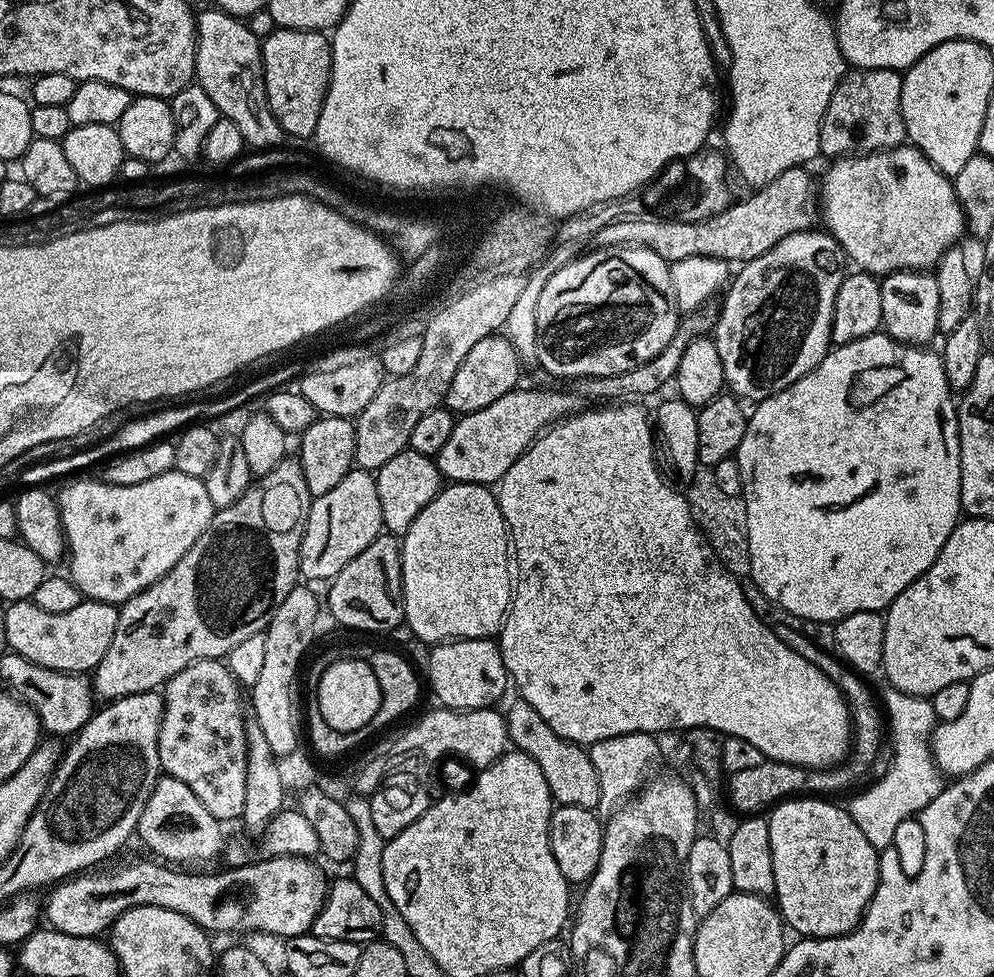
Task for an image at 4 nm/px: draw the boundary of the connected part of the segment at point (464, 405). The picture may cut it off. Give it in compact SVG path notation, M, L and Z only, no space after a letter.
M497 334L482 338L482 342L476 343L471 348L470 354L462 358L462 366L458 366L458 372L453 374L454 382L450 382L450 390L444 396L444 404L453 414L482 410L482 406L498 402L502 394L511 392L517 387L521 383L520 372L522 373L520 355L507 335Z

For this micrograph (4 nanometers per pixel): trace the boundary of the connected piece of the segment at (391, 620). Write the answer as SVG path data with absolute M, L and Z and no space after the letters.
M381 534L327 585L328 608L342 627L356 632L388 632L404 624L400 545L395 535Z

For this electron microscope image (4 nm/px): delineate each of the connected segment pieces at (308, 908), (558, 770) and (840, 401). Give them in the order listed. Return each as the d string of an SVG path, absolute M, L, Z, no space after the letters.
M269 856L267 858L260 858L260 861L258 861L257 864L245 862L235 866L228 866L225 867L225 872L214 872L210 876L200 873L202 872L200 870L177 870L175 867L169 866L167 863L157 862L152 858L149 859L150 860L132 860L129 864L118 865L117 868L108 868L109 866L104 866L99 870L85 870L77 875L68 877L66 880L59 881L59 883L49 891L53 892L49 894L48 901L45 899L42 904L42 912L46 917L47 923L62 934L99 937L101 934L107 933L109 929L111 929L113 921L126 910L133 908L134 906L153 904L154 906L162 906L166 910L178 910L178 914L186 914L186 918L190 918L198 927L204 929L204 931L209 934L215 934L215 932L269 932L270 935L281 936L281 938L303 936L311 933L314 918L322 910L324 900L328 896L328 889L330 887L329 877L324 877L323 870L315 864L317 861L303 856Z
M516 698L504 717L508 727L508 739L511 747L517 752L525 752L534 762L538 762L542 774L546 774L546 786L550 786L550 794L557 805L582 806L593 810L601 807L600 787L598 786L598 770L594 770L594 762L590 762L587 751L574 740L562 738L530 706L527 700Z
M877 330L866 338L858 338L849 344L835 345L824 355L822 362L818 362L818 366L814 366L814 370L810 370L802 378L798 378L798 382L786 386L786 390L759 401L753 407L756 409L751 409L746 434L742 434L742 442L738 446L734 457L738 462L738 470L742 470L742 486L744 487L742 497L746 504L746 525L749 527L750 575L754 582L758 584L759 589L762 590L762 594L766 594L770 602L784 608L789 617L794 618L794 616L797 616L800 620L812 620L811 622L835 622L846 618L850 614L858 614L859 612L883 613L892 605L894 598L898 598L898 594L902 594L902 590L906 590L906 586L910 586L910 582L914 582L922 573L930 570L930 566L938 558L942 546L946 546L946 538L950 538L950 534L960 523L962 509L960 507L960 439L958 438L958 418L956 417L958 404L954 396L952 400L954 389L946 378L941 353L939 351L927 352L928 350L924 346L902 344L899 340L895 340L893 336Z

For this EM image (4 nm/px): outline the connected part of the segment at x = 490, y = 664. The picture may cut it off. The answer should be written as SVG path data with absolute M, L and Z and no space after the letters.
M489 638L487 640L449 640L447 642L441 642L431 649L432 652L428 656L428 680L426 676L426 684L432 687L432 692L437 696L439 703L443 707L451 708L453 710L471 710L473 708L491 708L504 696L504 691L510 688L510 677L506 666L504 665L504 655L500 652L500 645L495 639Z

